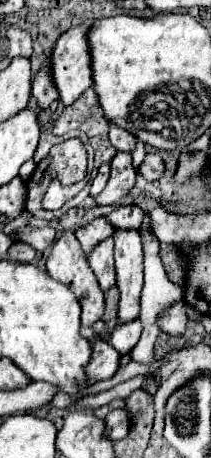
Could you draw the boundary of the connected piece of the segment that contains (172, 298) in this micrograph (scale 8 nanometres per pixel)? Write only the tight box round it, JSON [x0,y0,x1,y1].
[132,213,184,365]

